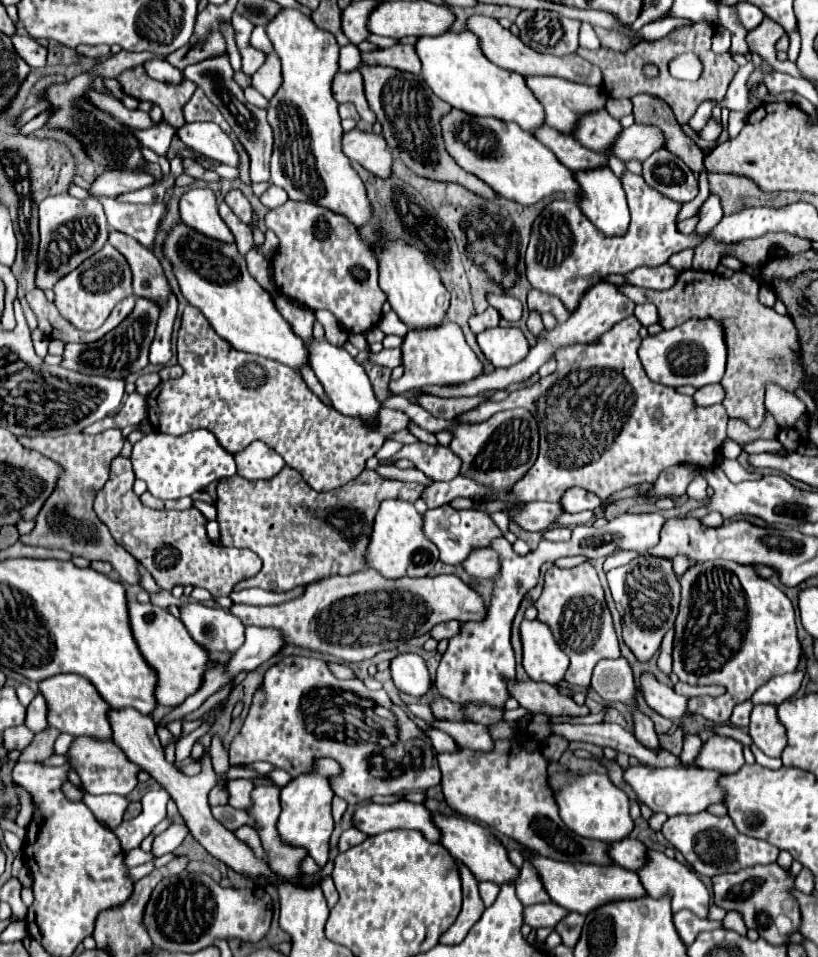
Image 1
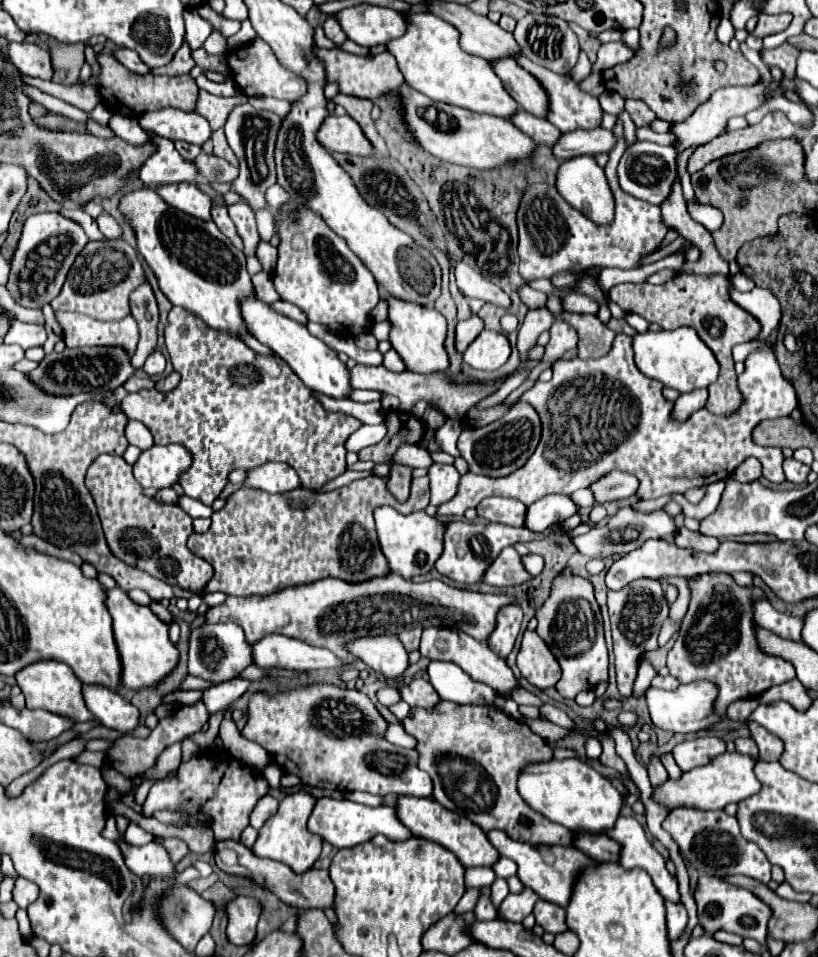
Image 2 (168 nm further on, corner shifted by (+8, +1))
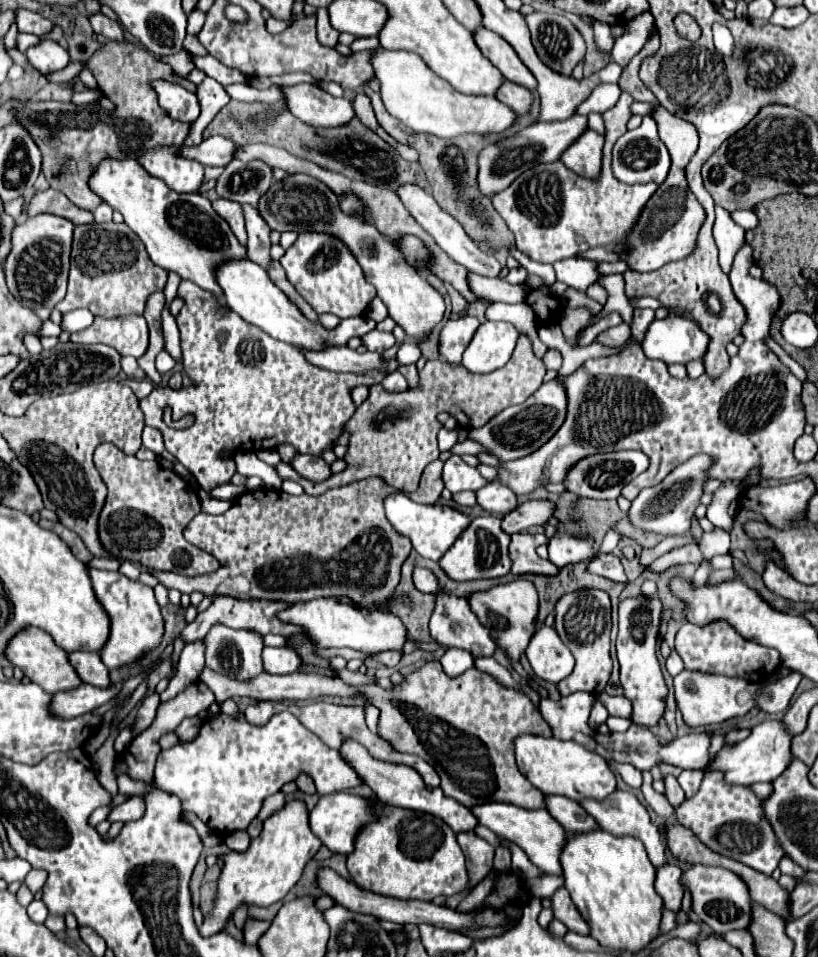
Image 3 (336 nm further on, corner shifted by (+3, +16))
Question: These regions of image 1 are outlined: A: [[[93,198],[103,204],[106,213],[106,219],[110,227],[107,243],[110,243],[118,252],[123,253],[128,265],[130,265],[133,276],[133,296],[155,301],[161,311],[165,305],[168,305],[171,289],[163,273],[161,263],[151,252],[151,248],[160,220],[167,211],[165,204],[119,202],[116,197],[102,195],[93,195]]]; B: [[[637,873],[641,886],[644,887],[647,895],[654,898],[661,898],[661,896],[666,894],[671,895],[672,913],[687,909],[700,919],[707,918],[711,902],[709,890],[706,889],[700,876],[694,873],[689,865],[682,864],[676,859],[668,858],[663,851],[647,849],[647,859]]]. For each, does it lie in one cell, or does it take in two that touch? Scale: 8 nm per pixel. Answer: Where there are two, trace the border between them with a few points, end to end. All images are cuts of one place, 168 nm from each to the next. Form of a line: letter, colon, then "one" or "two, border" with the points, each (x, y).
A: two, border (110, 228), (133, 237), (150, 249)
B: one

